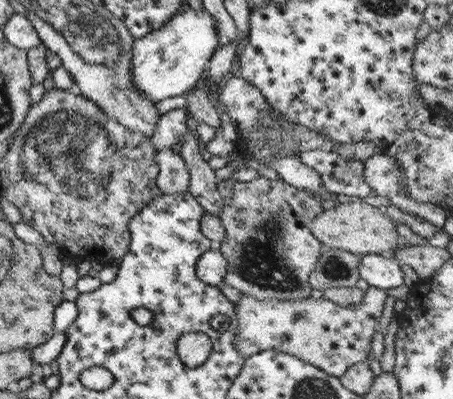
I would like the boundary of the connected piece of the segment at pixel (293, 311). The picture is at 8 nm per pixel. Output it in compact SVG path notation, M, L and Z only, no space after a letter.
M369 286L357 304L349 306L339 306L322 297L314 299L311 296L295 300L259 300L247 294L240 294L237 302L234 303L235 315L237 317L237 329L234 349L242 355L243 359L253 356L264 350L284 352L292 357L297 357L300 361L313 365L323 373L327 373L335 378L339 378L345 371L357 363L366 361L371 339L373 339L373 329L378 325L381 317L383 301L387 299L384 289Z

